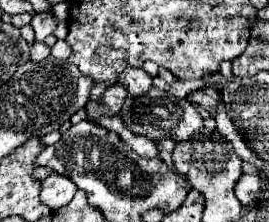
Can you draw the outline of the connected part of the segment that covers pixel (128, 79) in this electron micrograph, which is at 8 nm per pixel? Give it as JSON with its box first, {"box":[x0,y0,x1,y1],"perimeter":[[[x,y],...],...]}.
{"box":[117,67,151,97],"perimeter":[[[127,67],[127,69],[119,75],[117,83],[125,85],[127,91],[129,91],[133,97],[139,97],[139,95],[145,95],[145,93],[149,91],[149,87],[151,87],[151,77],[149,77],[143,69]]]}

